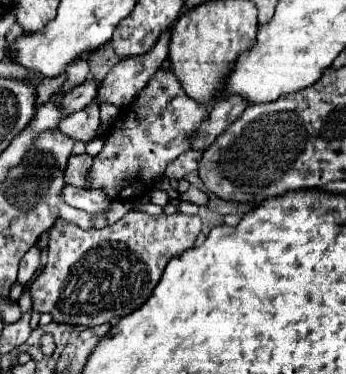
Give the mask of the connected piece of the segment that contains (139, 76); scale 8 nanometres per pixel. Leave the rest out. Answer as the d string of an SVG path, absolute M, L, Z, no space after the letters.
M171 27L157 39L157 47L153 51L147 51L145 55L121 59L103 79L97 101L109 101L115 107L123 109L127 107L133 97L147 85L151 75L161 67L161 63L169 55L169 39L171 39Z

